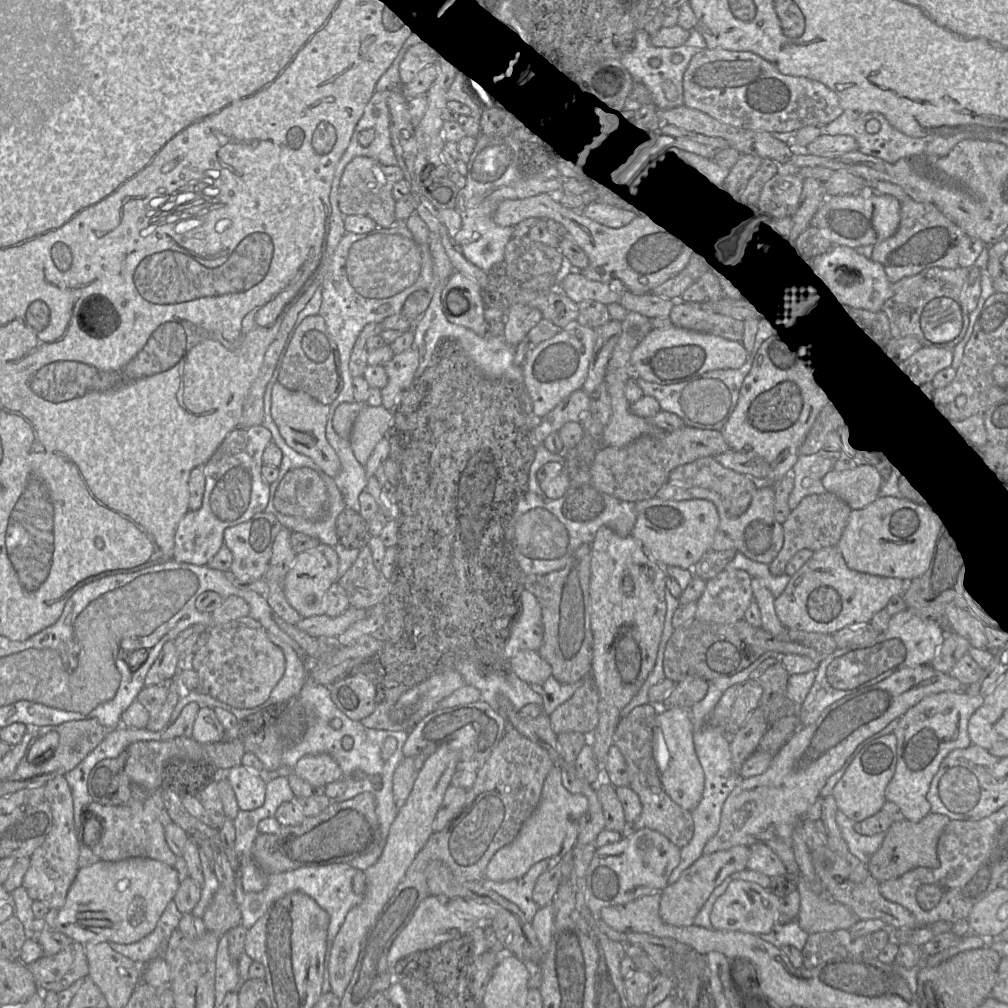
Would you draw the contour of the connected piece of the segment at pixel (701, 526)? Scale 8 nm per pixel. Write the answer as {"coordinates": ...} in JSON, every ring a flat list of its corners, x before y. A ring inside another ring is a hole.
{"coordinates":[[653,497,634,503,636,522,630,535,639,540,658,563,692,569,700,558,712,549,720,519,717,507,711,501,707,499,675,501]]}

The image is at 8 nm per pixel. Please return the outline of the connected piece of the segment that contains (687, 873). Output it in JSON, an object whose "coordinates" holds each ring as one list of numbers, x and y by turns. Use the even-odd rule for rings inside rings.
{"coordinates":[[738,845,727,850,721,850,709,855,701,855,690,867,682,872,679,879,668,884,661,891,659,915,670,925,686,927,694,924,694,918,706,902,712,891,719,886,725,878,735,872,746,869,750,855,750,846]]}

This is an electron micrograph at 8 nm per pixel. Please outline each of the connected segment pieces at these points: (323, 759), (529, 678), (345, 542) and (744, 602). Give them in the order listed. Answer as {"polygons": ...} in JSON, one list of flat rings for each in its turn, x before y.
{"polygons":[[[309,754,302,757,293,768,293,772,312,785,326,786,343,778,337,761,329,754]],[[521,650,509,659,510,669,528,684,543,684,552,676,552,670,538,652]],[[348,507,338,515,336,520,336,533,339,544,348,549,362,549,368,545,372,535,369,532,368,521,360,512]],[[724,569,707,581,706,589,697,601,695,619,704,623,731,624,745,619,745,613,754,601,752,576,743,569]]]}

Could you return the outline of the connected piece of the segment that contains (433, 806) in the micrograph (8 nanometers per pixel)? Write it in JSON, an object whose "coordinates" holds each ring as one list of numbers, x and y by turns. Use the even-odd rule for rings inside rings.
{"coordinates":[[439,746,436,751,426,758,413,788,405,804,397,811,395,820,390,826,388,837,382,854,377,862,367,868,366,892,361,904,353,907,336,935,329,962,331,991,341,999,351,981,363,937,383,906,394,894,398,884,403,879,408,867,428,841,433,831,433,823,438,809,443,801,456,765,460,761,457,752,447,746]]}

